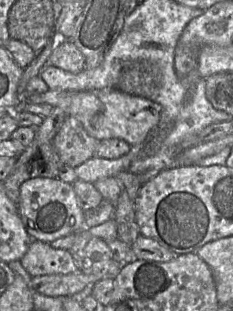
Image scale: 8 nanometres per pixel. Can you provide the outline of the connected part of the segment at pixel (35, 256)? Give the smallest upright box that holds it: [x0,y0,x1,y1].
[20,239,80,277]

